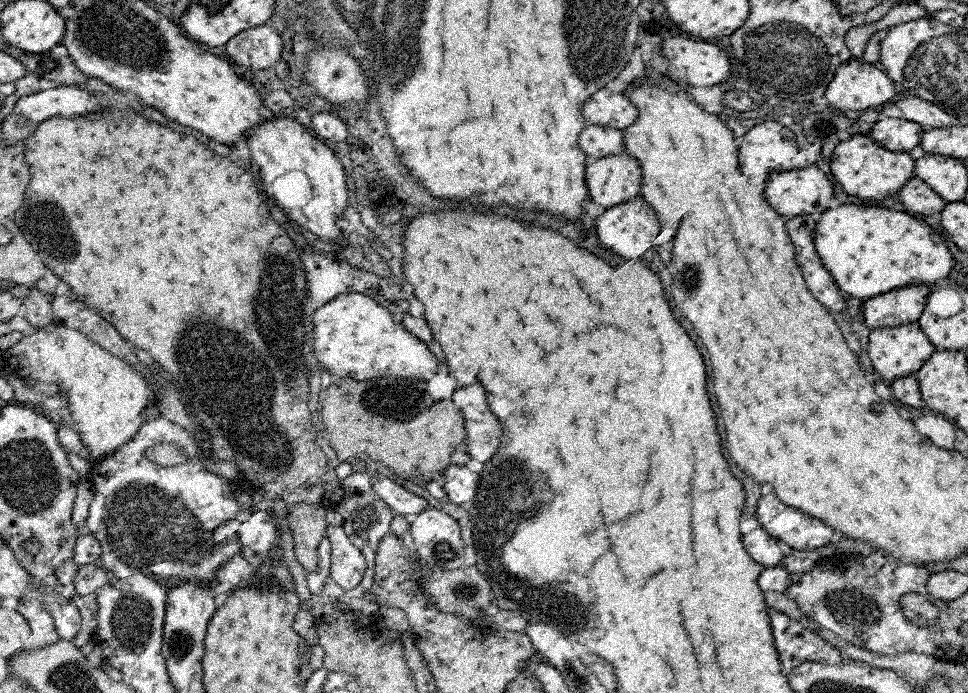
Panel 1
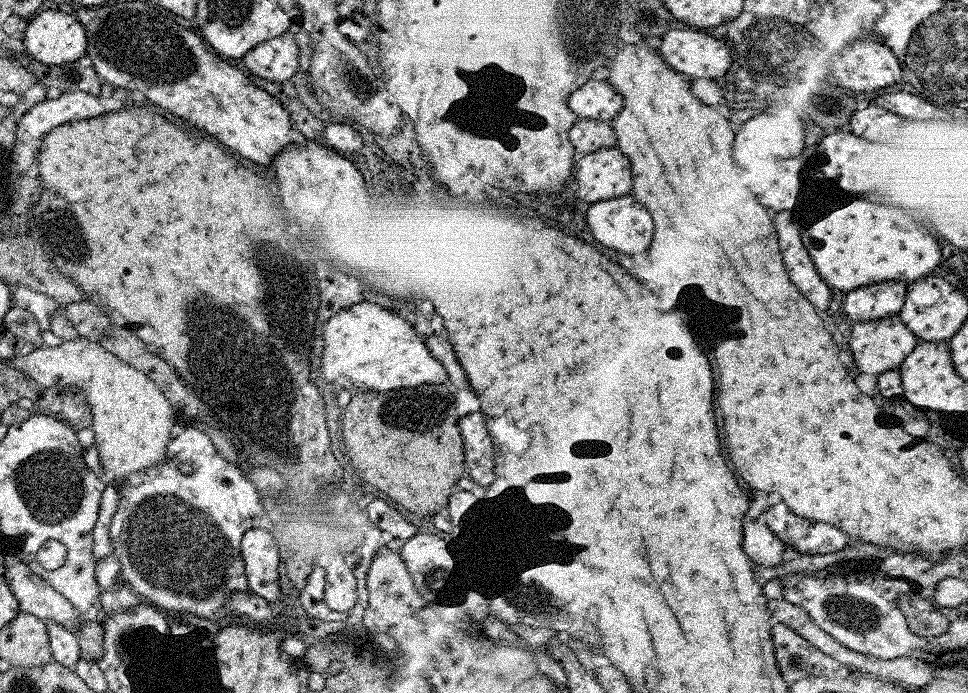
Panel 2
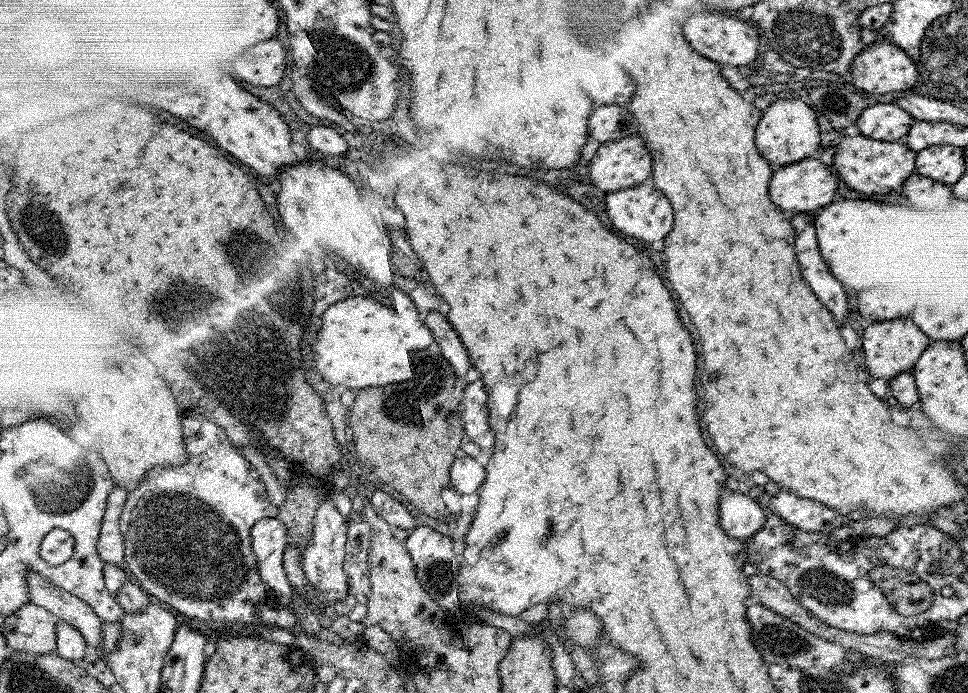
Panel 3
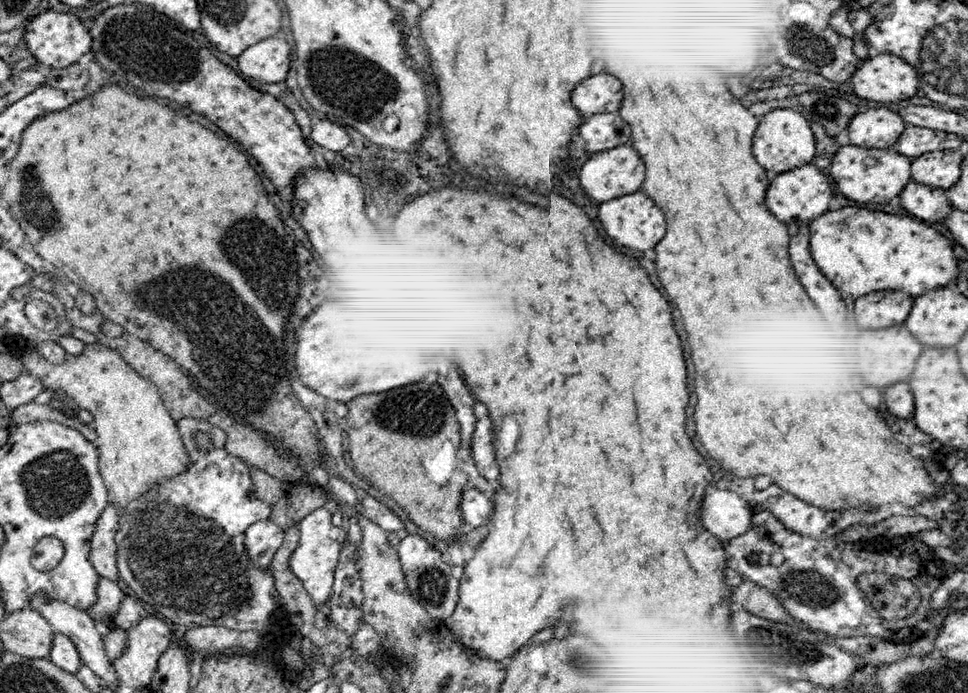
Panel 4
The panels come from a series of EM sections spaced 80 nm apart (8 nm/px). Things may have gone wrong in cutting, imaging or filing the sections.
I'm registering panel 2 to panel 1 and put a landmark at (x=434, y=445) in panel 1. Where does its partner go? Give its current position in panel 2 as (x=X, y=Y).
(x=431, y=468)

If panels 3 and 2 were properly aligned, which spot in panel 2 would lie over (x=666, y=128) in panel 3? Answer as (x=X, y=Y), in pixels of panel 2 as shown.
(x=645, y=144)

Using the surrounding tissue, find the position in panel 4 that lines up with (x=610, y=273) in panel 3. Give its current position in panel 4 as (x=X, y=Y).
(x=604, y=279)

